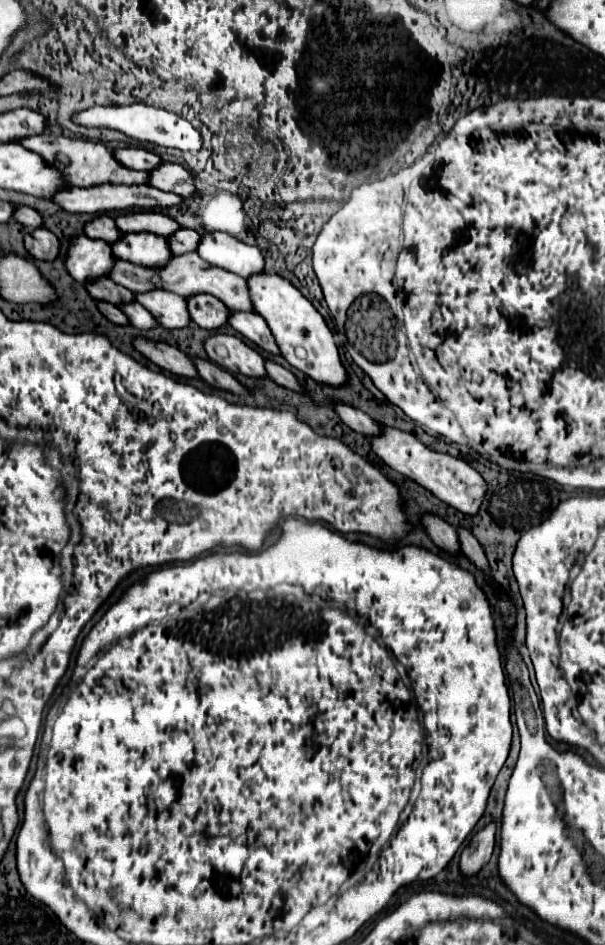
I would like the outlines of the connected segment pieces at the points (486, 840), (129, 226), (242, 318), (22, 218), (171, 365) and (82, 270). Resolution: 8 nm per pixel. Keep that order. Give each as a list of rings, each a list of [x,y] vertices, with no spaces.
[[[488,824],[482,832],[474,834],[468,848],[462,850],[460,856],[460,874],[462,876],[476,876],[482,866],[490,860],[494,850],[494,824]]]
[[[154,210],[154,212],[128,212],[116,218],[118,228],[122,232],[152,232],[164,238],[170,238],[176,230],[180,230],[180,224],[172,220],[170,216]]]
[[[232,312],[230,314],[230,326],[240,332],[244,338],[248,338],[250,342],[254,342],[256,346],[260,346],[262,350],[278,356],[278,344],[266,324],[266,320],[258,314],[250,314],[250,312]]]
[[[18,206],[18,216],[14,220],[28,226],[28,228],[40,228],[42,226],[42,216],[34,208],[28,208],[28,206]]]
[[[144,338],[134,340],[134,346],[138,352],[142,352],[146,358],[150,358],[154,364],[158,364],[162,370],[168,370],[168,372],[182,376],[182,378],[198,378],[198,370],[194,366],[194,360],[186,352],[182,352],[174,346],[144,340]]]
[[[88,236],[72,238],[66,268],[70,276],[78,282],[94,282],[102,276],[110,276],[116,258],[110,250],[110,244],[102,240],[92,240]]]

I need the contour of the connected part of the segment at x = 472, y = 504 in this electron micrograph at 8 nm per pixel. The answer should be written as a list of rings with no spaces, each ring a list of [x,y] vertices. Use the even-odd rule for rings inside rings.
[[[384,428],[382,436],[370,438],[372,442],[372,450],[396,472],[412,478],[414,482],[418,482],[420,486],[424,486],[426,490],[430,490],[434,496],[438,496],[442,502],[450,504],[452,508],[476,516],[482,500],[486,496],[486,480],[462,458],[454,458],[450,454],[440,454],[434,452],[430,448],[426,448],[414,434],[410,432],[402,432],[402,430],[394,430],[394,428]]]

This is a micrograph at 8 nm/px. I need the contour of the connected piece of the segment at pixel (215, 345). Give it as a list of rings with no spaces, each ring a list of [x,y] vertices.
[[[214,334],[204,342],[208,358],[232,374],[244,374],[250,378],[268,378],[264,368],[266,360],[260,352],[250,348],[236,336]]]

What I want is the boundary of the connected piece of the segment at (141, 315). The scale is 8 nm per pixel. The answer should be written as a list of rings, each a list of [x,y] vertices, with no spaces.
[[[138,302],[126,304],[126,308],[120,308],[120,310],[126,312],[126,316],[130,318],[132,326],[136,326],[138,330],[152,330],[152,328],[158,326],[156,318],[150,316],[150,312],[142,304],[138,304]]]

